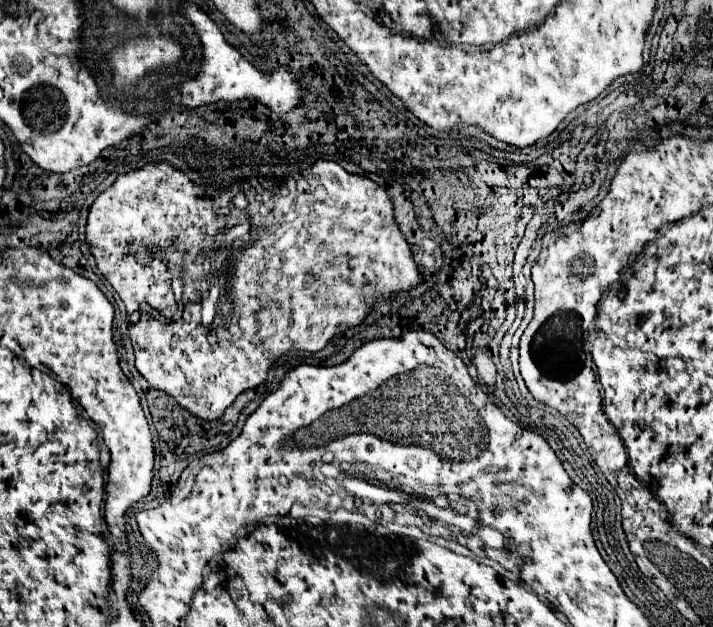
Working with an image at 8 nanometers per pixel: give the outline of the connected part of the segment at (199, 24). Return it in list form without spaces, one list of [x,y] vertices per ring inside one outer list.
[[[183,4],[181,12],[191,20],[191,24],[195,26],[195,32],[201,38],[203,44],[203,68],[199,78],[189,80],[185,84],[181,84],[179,88],[169,92],[169,98],[177,104],[189,106],[189,108],[197,108],[201,104],[209,104],[209,102],[219,102],[219,100],[227,100],[227,102],[235,102],[235,100],[243,100],[243,98],[255,98],[261,104],[269,106],[273,112],[283,114],[293,110],[293,106],[297,106],[301,102],[301,86],[297,82],[297,78],[293,78],[293,74],[289,74],[287,68],[279,68],[277,72],[265,76],[259,70],[255,70],[233,46],[229,46],[221,34],[221,30],[217,28],[217,24],[203,14],[195,4]]]

